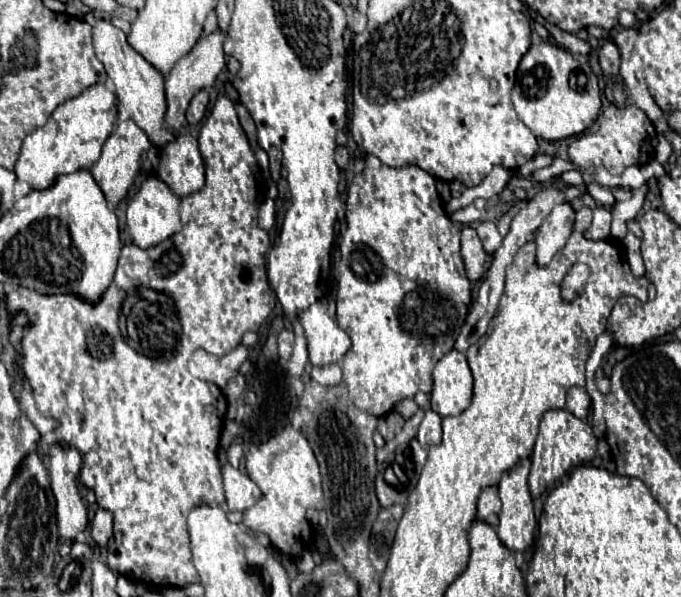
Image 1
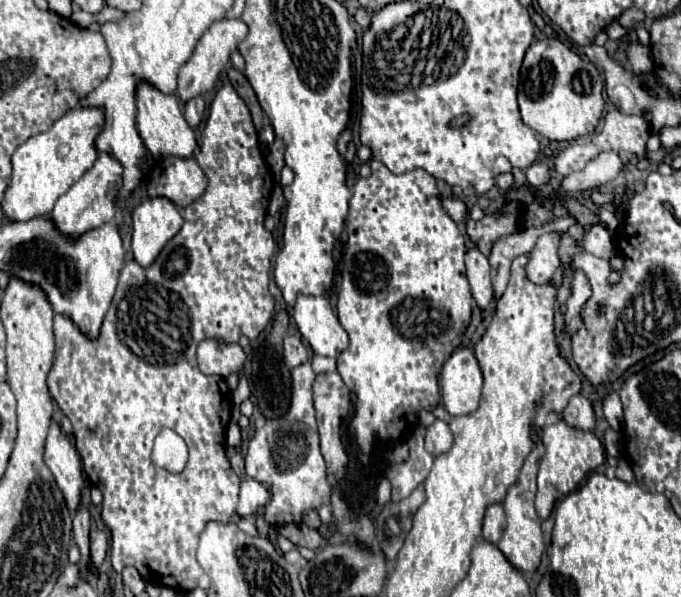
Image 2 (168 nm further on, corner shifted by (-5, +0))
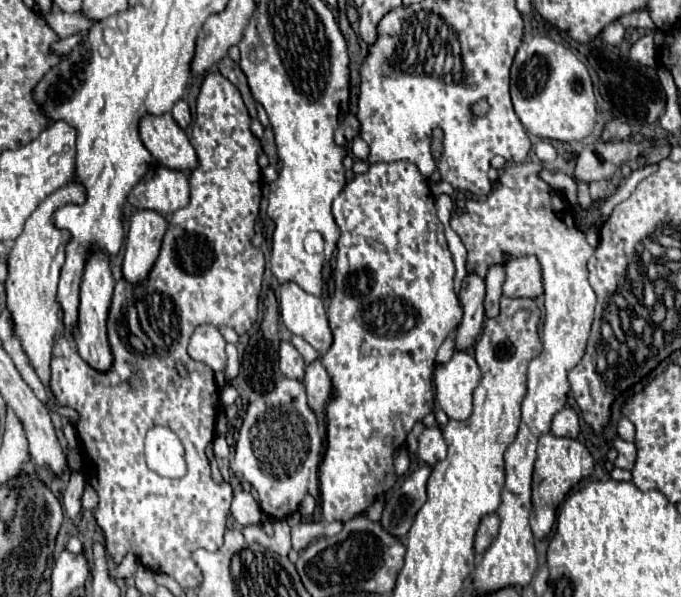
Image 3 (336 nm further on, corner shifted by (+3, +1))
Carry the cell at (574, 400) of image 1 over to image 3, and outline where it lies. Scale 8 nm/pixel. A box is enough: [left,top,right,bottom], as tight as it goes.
[552,407,580,437]

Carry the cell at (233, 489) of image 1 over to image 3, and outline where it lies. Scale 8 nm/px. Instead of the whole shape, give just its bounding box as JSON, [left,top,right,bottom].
[230,491,262,525]

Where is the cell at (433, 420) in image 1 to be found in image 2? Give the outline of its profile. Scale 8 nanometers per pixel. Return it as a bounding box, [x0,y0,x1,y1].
[426,420,454,456]

